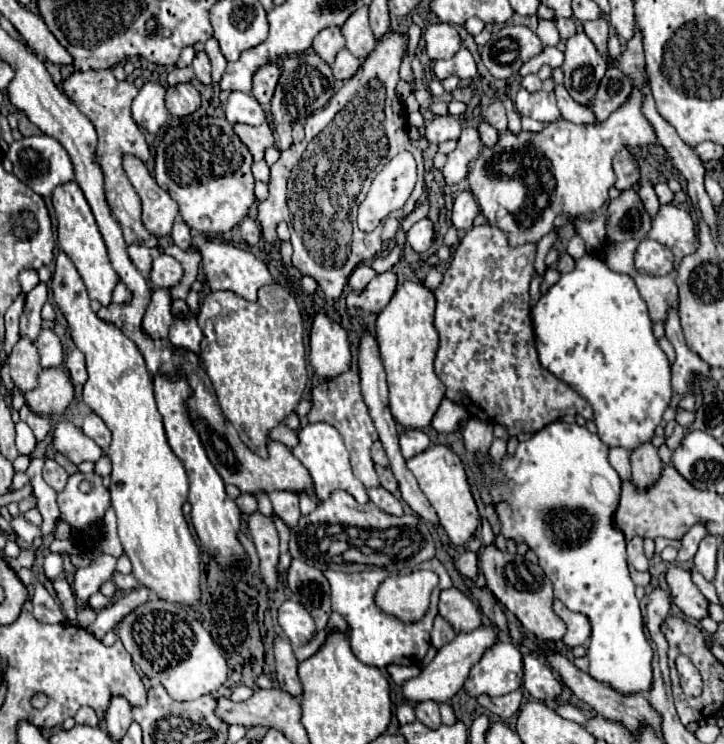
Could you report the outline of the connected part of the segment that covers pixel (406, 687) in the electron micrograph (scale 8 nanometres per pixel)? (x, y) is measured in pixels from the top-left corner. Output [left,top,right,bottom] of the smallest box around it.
[400,625,498,703]

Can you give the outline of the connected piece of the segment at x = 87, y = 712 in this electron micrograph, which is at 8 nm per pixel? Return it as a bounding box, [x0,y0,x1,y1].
[74,707,100,727]

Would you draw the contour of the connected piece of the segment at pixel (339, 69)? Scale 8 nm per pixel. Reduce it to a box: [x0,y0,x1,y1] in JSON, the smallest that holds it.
[332,48,360,81]

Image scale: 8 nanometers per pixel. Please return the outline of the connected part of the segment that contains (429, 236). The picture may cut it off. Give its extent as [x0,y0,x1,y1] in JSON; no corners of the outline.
[408,219,434,253]

